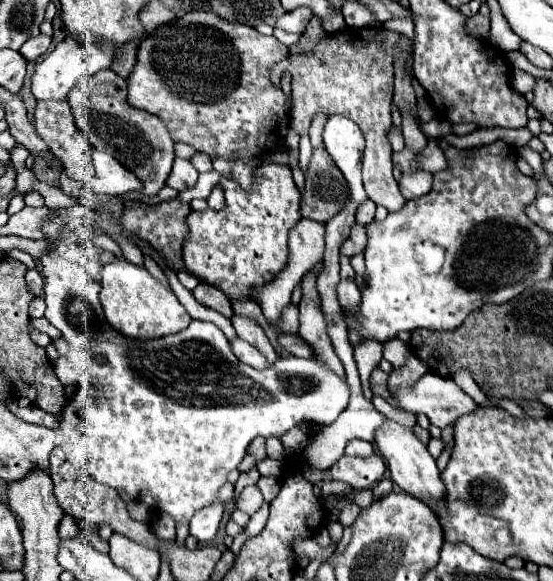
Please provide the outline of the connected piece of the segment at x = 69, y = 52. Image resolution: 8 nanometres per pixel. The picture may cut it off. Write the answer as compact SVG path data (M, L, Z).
M64 39L56 45L56 49L36 65L32 75L32 95L36 101L66 101L68 91L76 85L78 79L86 75L94 75L102 69L110 69L112 63L112 47L108 43L102 45L84 45L74 39Z

